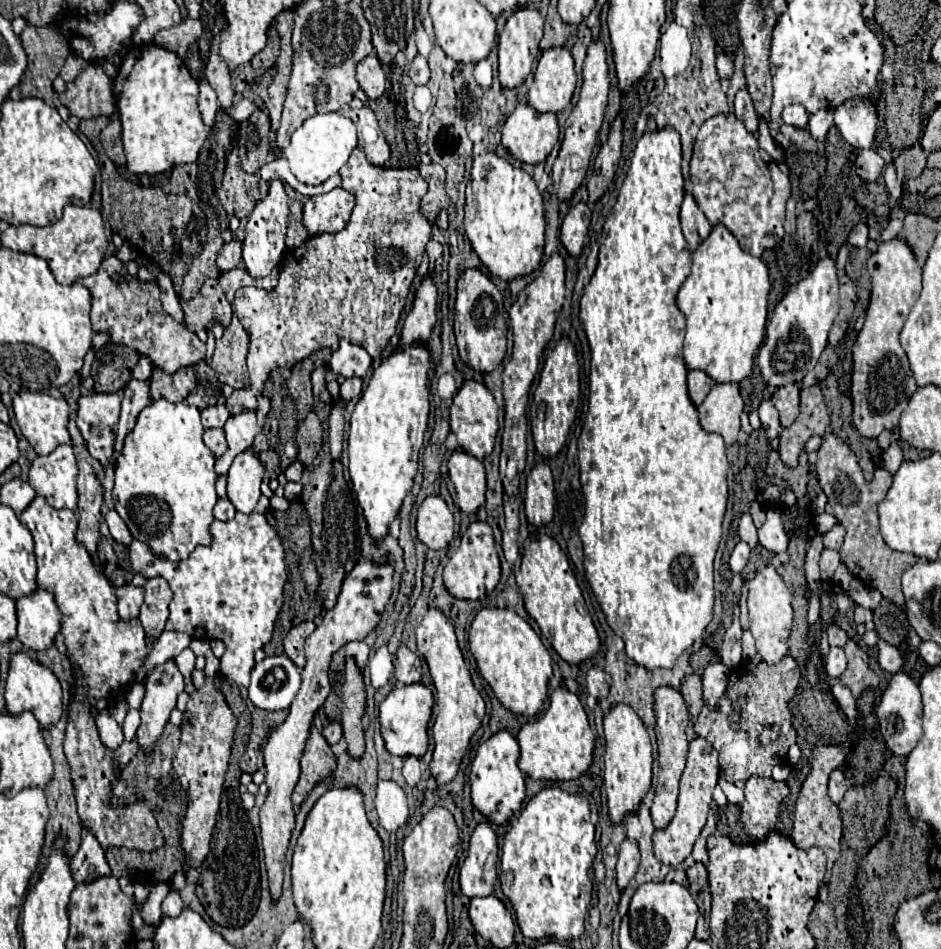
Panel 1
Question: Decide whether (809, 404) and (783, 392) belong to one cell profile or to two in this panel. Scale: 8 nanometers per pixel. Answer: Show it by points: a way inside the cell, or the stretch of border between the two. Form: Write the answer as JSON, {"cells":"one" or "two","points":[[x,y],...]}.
{"cells":"two","points":[[783,428],[791,426],[794,423],[794,420],[796,420],[796,418],[798,418],[798,416],[800,415],[799,405],[801,389]]}

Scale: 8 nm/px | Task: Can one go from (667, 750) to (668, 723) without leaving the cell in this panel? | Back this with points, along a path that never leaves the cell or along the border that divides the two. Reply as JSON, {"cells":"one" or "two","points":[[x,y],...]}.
{"cells":"one","points":[[667,736]]}

